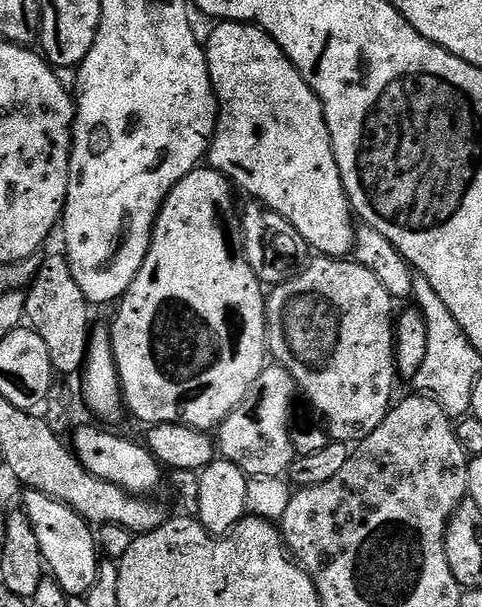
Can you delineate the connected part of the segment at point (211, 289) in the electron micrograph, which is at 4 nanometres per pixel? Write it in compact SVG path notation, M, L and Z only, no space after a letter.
M212 168L195 169L187 176L183 176L183 180L175 184L175 188L171 188L171 192L165 197L165 202L157 214L157 223L153 225L153 239L147 256L143 260L143 268L139 268L139 276L135 276L131 288L125 293L125 297L120 299L116 307L118 308L117 319L111 322L111 333L113 335L113 355L117 361L117 377L121 380L123 402L128 413L130 410L139 421L145 422L144 424L175 422L183 426L193 426L197 430L212 431L220 427L221 421L245 399L251 384L255 384L255 380L259 380L259 376L265 371L267 365L266 295L263 293L263 284L245 262L244 257L236 254L236 258L232 248L229 247L229 238L225 235L225 222L221 219L221 213L229 206L229 190L231 191L229 179L224 178L218 170Z

